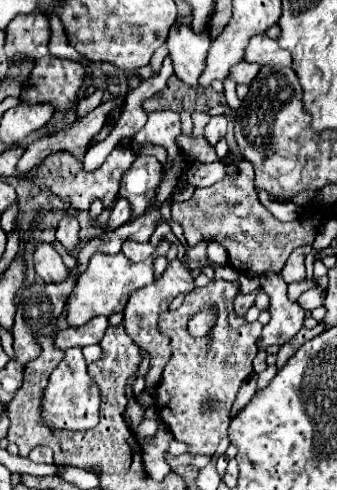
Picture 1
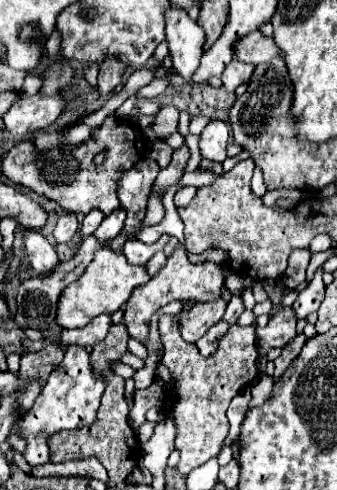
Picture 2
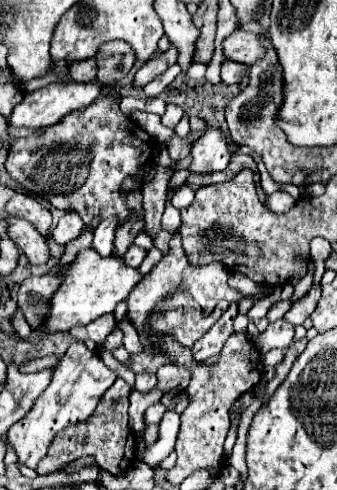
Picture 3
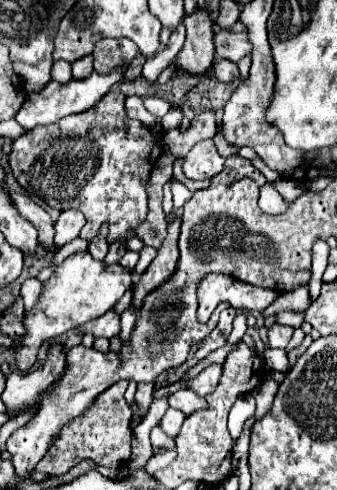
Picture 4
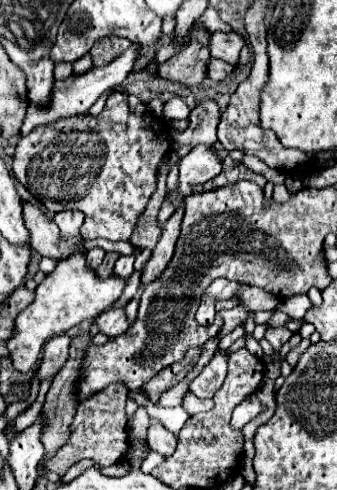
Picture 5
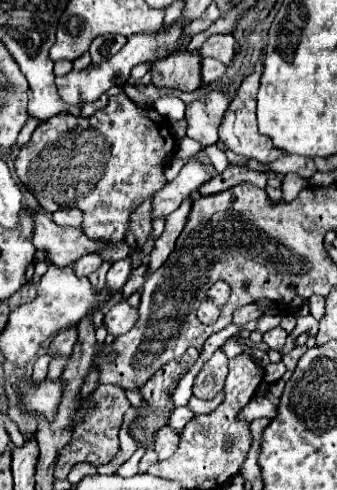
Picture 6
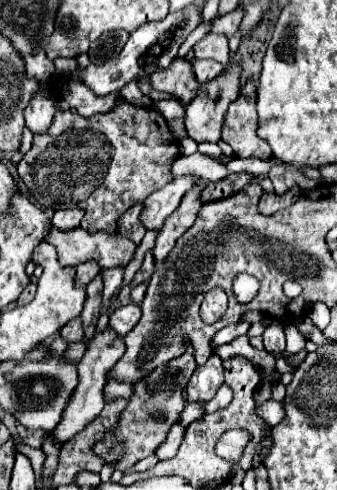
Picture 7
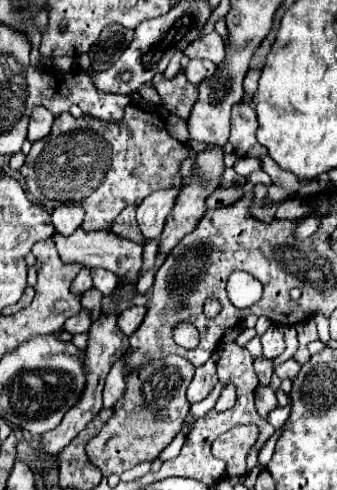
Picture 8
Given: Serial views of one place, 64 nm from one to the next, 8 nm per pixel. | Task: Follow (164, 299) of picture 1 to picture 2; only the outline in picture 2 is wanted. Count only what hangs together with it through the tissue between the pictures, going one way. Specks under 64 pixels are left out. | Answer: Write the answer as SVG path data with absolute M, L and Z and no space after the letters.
M178 244L172 256L166 258L166 264L160 268L160 272L152 276L148 284L132 292L130 300L124 306L124 326L132 338L144 342L148 336L148 322L152 314L158 312L158 308L166 306L172 300L180 300L182 296L198 296L200 302L214 302L214 300L220 300L222 290L224 290L224 264L218 264L218 262L192 264L186 256L184 244Z

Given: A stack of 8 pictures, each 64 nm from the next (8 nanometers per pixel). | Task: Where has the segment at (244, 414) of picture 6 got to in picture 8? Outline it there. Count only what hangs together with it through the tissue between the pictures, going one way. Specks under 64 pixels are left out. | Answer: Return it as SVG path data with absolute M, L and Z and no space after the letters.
M286 406L286 408L276 408L276 410L270 412L268 422L278 430L278 428L284 426L284 422L288 420L288 416L290 416L290 408L288 408L288 406Z

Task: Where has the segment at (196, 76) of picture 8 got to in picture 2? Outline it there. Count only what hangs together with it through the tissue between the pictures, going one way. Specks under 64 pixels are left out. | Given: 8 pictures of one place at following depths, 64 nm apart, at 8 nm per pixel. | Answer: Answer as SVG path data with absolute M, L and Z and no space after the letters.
M232 60L222 72L222 82L224 82L228 92L234 92L240 84L248 84L250 82L252 72L254 72L252 64L246 64L246 62L240 62L240 60Z

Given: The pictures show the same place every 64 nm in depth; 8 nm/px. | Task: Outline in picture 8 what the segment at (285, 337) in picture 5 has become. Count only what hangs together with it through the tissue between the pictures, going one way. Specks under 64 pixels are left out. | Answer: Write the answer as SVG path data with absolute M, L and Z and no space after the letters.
M272 324L260 336L260 342L262 342L262 356L264 358L268 358L268 360L278 358L286 348L286 344L284 344L284 328L280 328L278 324Z

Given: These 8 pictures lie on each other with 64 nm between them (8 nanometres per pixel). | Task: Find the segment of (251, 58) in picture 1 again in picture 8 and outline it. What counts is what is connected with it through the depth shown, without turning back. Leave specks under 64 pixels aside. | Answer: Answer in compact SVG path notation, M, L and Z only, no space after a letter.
M210 32L210 34L194 40L192 44L188 44L186 50L184 50L184 56L188 56L188 58L206 58L214 64L220 64L220 62L224 62L226 46L224 46L224 40L220 38L218 32Z

